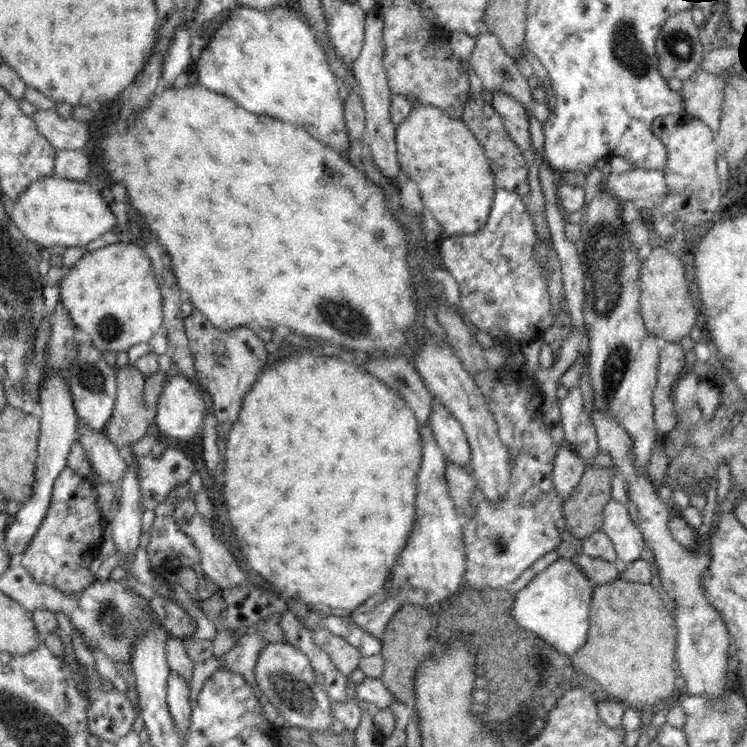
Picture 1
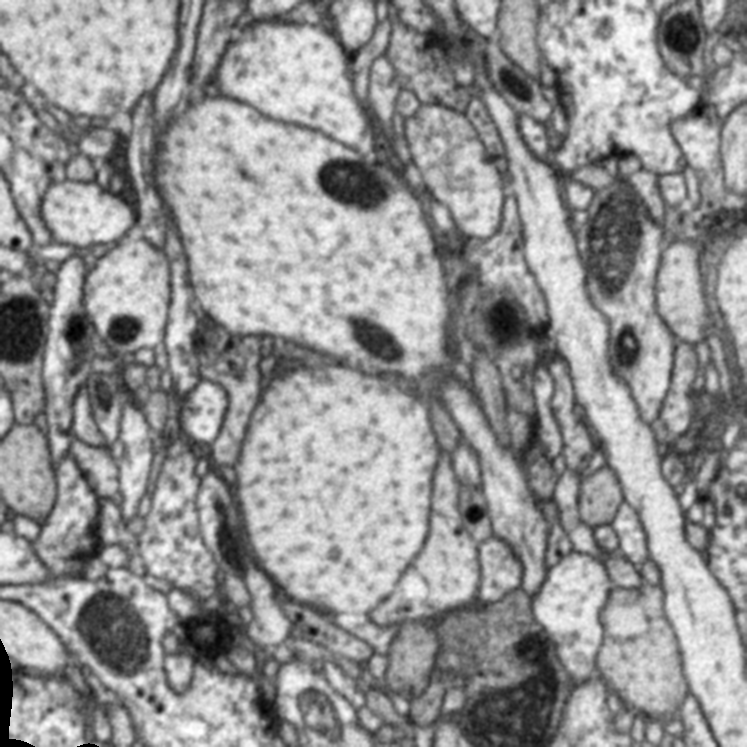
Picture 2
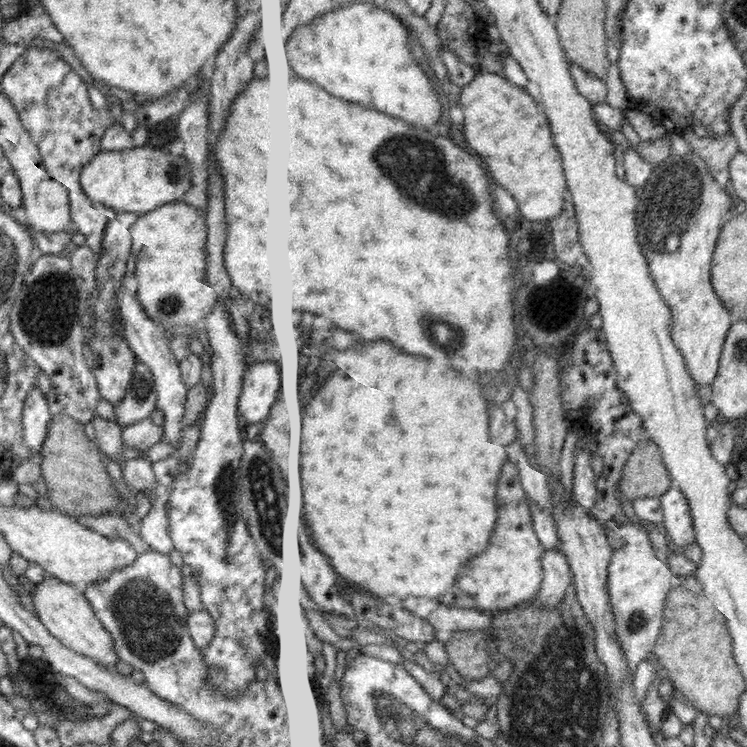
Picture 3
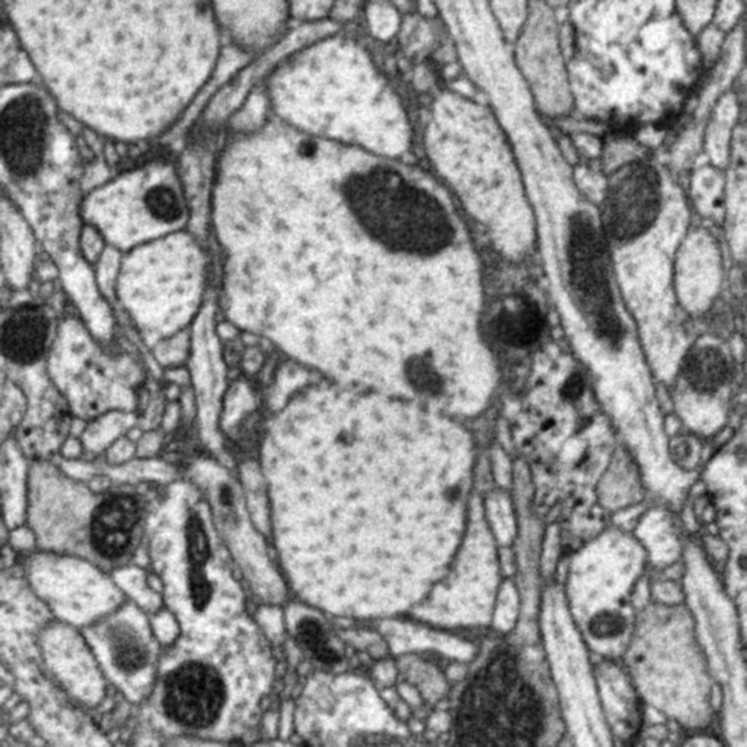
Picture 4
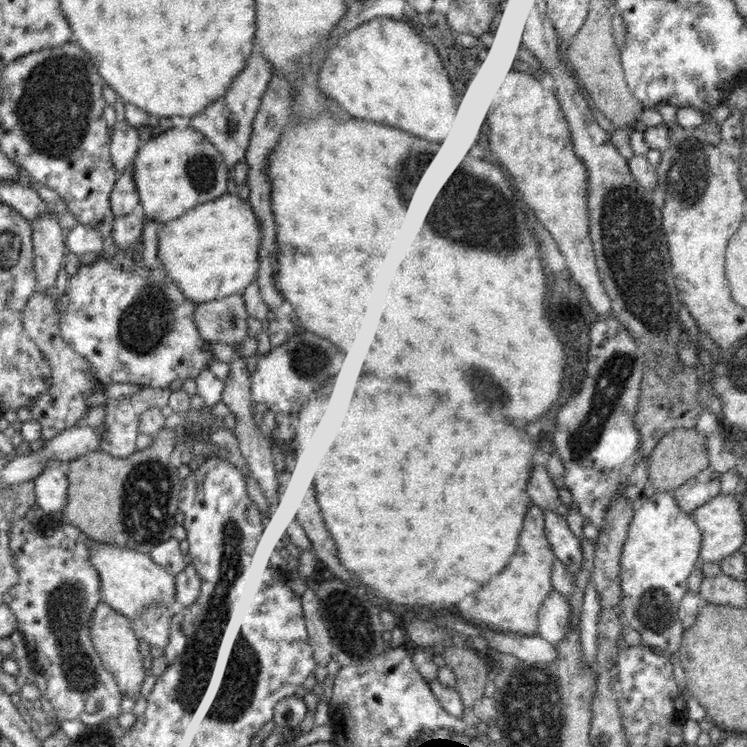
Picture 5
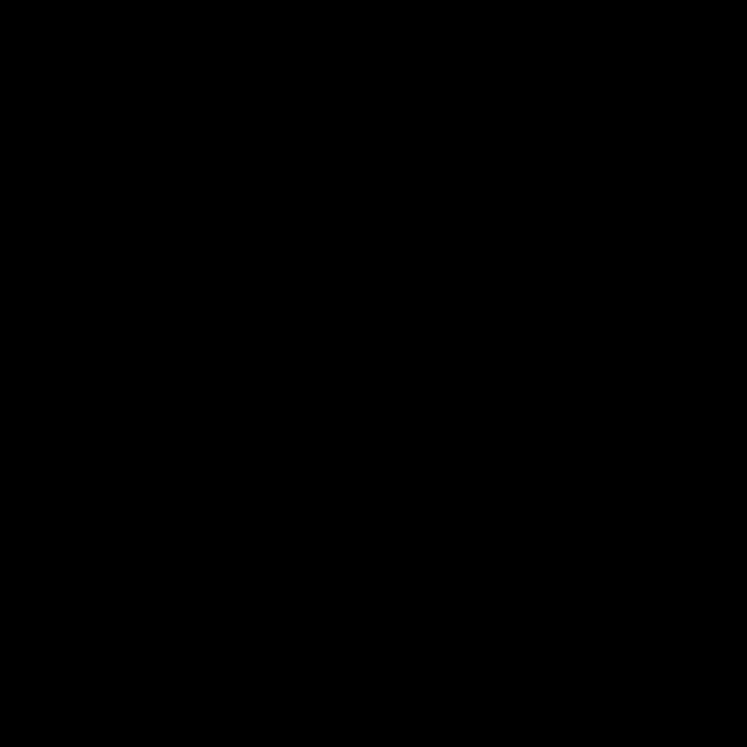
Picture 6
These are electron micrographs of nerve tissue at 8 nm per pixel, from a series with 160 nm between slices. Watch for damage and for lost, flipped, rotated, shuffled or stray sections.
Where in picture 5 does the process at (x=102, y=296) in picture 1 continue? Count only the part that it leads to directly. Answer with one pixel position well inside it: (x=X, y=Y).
(x=213, y=252)

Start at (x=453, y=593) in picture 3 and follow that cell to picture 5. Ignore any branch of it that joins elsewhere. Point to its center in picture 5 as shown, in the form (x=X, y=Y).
(x=511, y=603)

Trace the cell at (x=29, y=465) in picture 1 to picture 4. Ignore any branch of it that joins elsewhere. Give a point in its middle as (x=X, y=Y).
(x=105, y=528)

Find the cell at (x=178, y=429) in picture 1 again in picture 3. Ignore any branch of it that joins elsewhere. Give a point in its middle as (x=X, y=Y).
(x=262, y=379)

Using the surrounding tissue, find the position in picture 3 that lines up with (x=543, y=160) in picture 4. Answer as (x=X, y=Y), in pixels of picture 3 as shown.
(x=593, y=139)

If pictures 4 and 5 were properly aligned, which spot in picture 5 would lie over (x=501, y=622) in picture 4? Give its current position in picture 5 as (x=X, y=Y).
(x=538, y=612)

